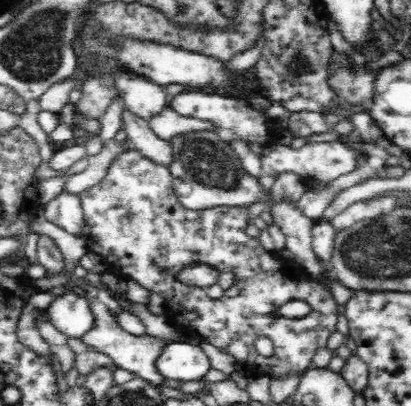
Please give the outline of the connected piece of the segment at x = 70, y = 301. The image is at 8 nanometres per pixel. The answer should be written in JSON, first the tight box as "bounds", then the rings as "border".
{"bounds":[46,291,94,338],"border":[[[70,291],[55,295],[46,315],[58,331],[68,338],[81,338],[94,327],[94,314],[84,297]]]}

